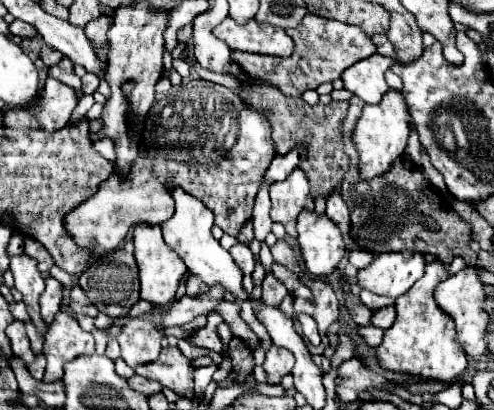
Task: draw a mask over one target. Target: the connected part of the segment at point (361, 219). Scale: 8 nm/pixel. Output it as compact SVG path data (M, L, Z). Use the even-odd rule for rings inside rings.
M351 99L347 117L341 123L341 141L349 157L349 171L343 175L341 195L351 213L351 235L355 239L355 245L377 255L387 251L417 249L421 253L437 257L447 269L455 257L463 257L467 265L475 265L477 253L473 253L469 247L471 225L453 211L451 203L441 201L443 197L437 195L433 187L423 179L421 169L403 159L403 169L393 169L389 171L389 175L371 179L369 183L365 183L357 175L357 149L353 147L351 133L363 111L363 105L365 103L361 99Z

